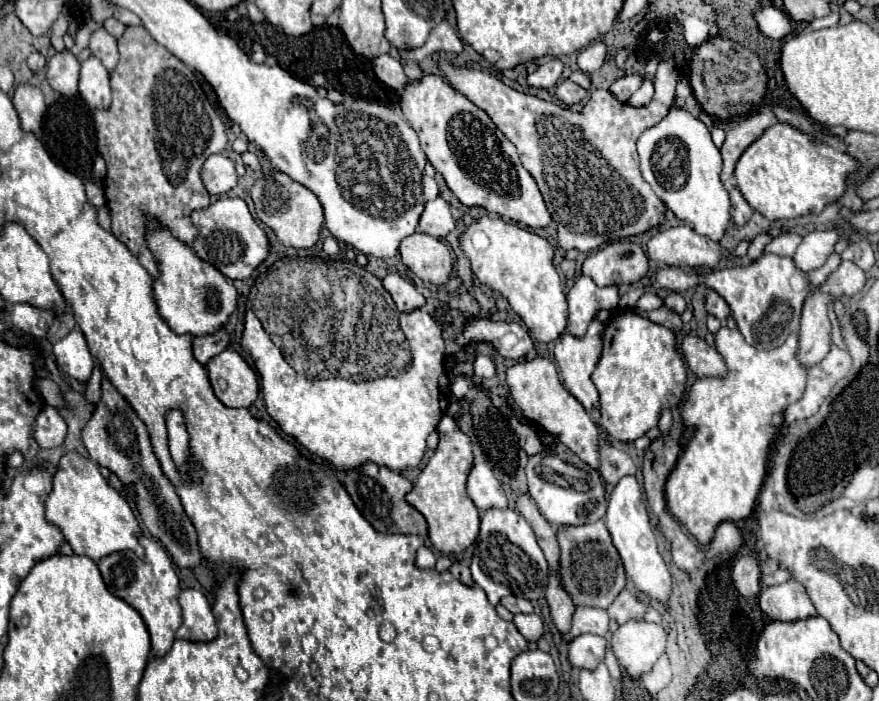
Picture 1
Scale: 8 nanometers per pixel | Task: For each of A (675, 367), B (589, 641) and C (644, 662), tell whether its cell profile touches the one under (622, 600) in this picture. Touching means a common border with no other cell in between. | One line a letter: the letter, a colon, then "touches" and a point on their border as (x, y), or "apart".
A: apart
B: apart
C: touches (631, 618)

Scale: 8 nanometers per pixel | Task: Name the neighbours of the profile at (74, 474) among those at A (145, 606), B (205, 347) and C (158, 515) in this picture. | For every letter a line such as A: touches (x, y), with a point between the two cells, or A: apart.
A: touches (129, 550)
B: apart
C: touches (94, 461)

